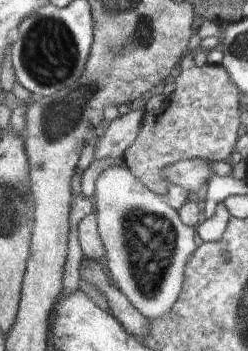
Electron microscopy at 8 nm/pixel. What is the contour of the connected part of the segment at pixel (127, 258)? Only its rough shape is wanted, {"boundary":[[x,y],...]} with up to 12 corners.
{"boundary":[[126,166],[95,181],[112,281],[145,318],[168,314],[197,248]]}

